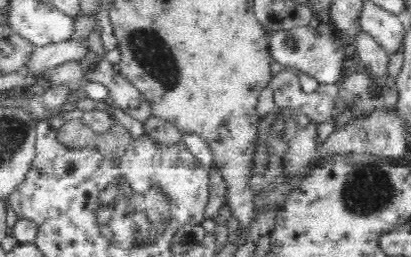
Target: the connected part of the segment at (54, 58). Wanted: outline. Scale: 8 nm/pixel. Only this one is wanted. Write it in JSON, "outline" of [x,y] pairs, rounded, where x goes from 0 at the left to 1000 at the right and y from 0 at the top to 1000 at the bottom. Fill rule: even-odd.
{"outline":[[[185,148],[109,183],[88,183],[56,284],[105,276],[163,241],[197,245],[219,206],[209,160]]]}

